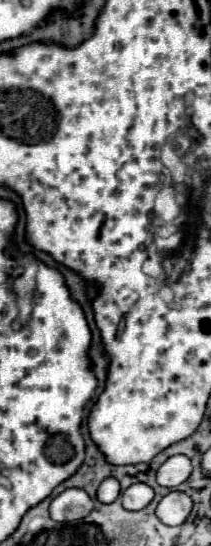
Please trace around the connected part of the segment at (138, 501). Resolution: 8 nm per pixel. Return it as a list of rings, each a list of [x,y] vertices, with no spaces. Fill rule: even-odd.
[[[131,485],[123,495],[123,507],[129,511],[139,511],[143,507],[147,507],[153,499],[153,489],[149,485]]]

